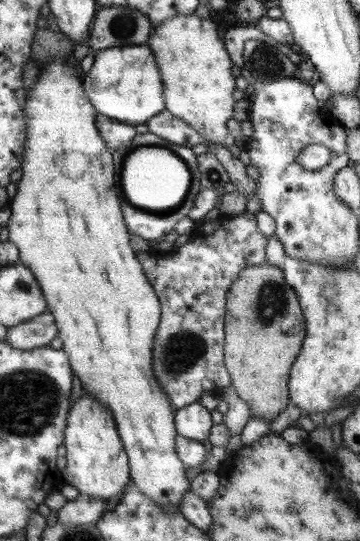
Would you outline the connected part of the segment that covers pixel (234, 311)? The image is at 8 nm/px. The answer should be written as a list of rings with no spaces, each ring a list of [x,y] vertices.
[[[256,265],[246,268],[230,285],[226,295],[225,312],[225,369],[229,372],[230,386],[246,401],[250,414],[269,424],[284,409],[289,399],[289,371],[301,352],[305,339],[305,316],[297,295],[285,282],[281,268]]]

